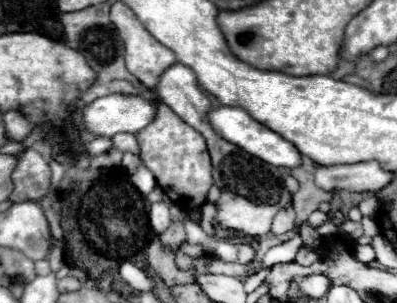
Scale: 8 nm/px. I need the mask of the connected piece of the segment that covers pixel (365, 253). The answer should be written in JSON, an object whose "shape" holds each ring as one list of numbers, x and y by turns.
{"shape":[[353,243,353,255,357,261,361,263,371,263,375,261,375,251,371,245,359,245,359,243]]}

